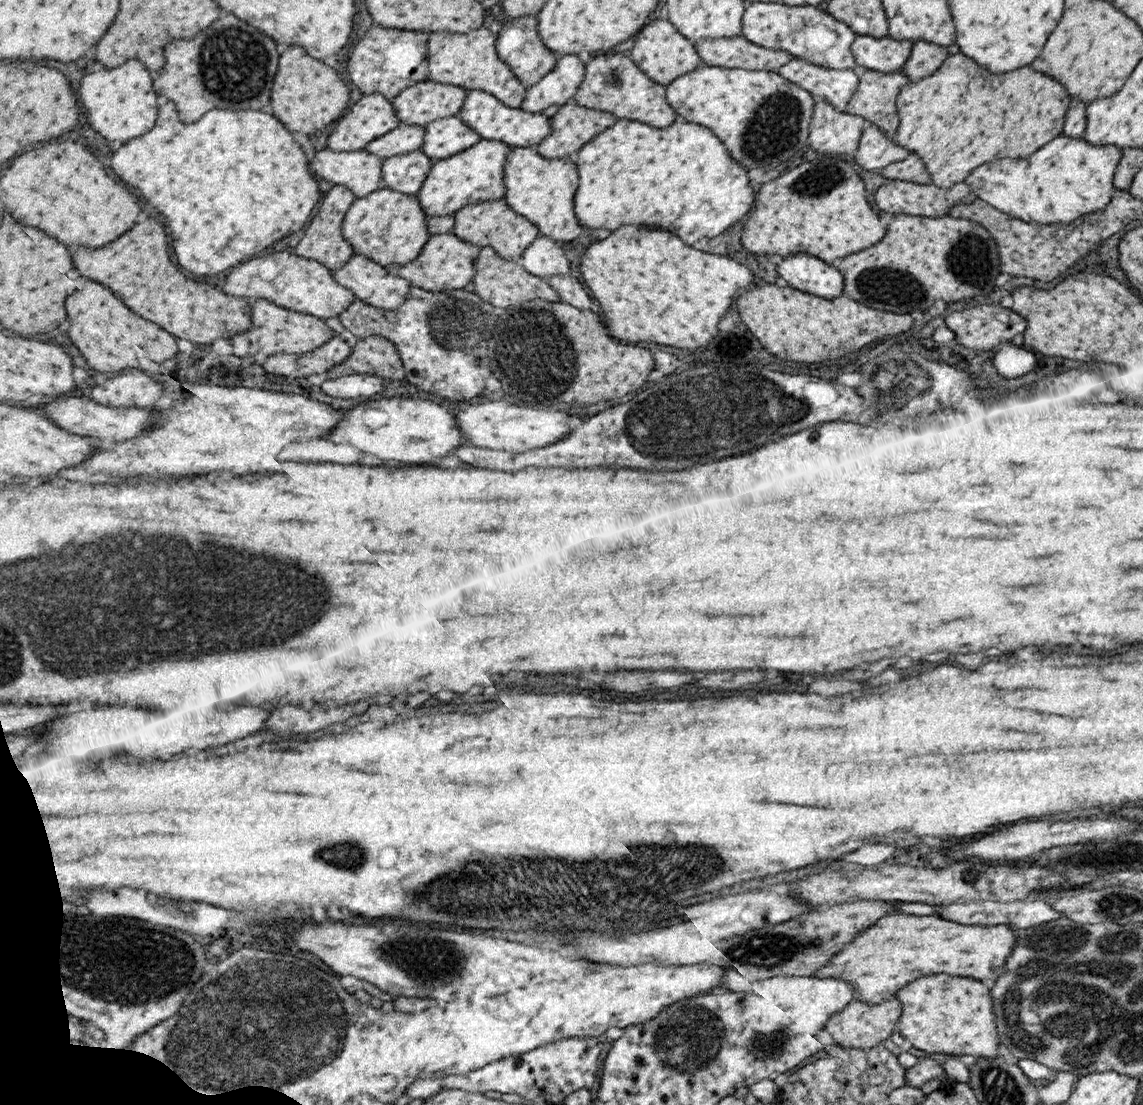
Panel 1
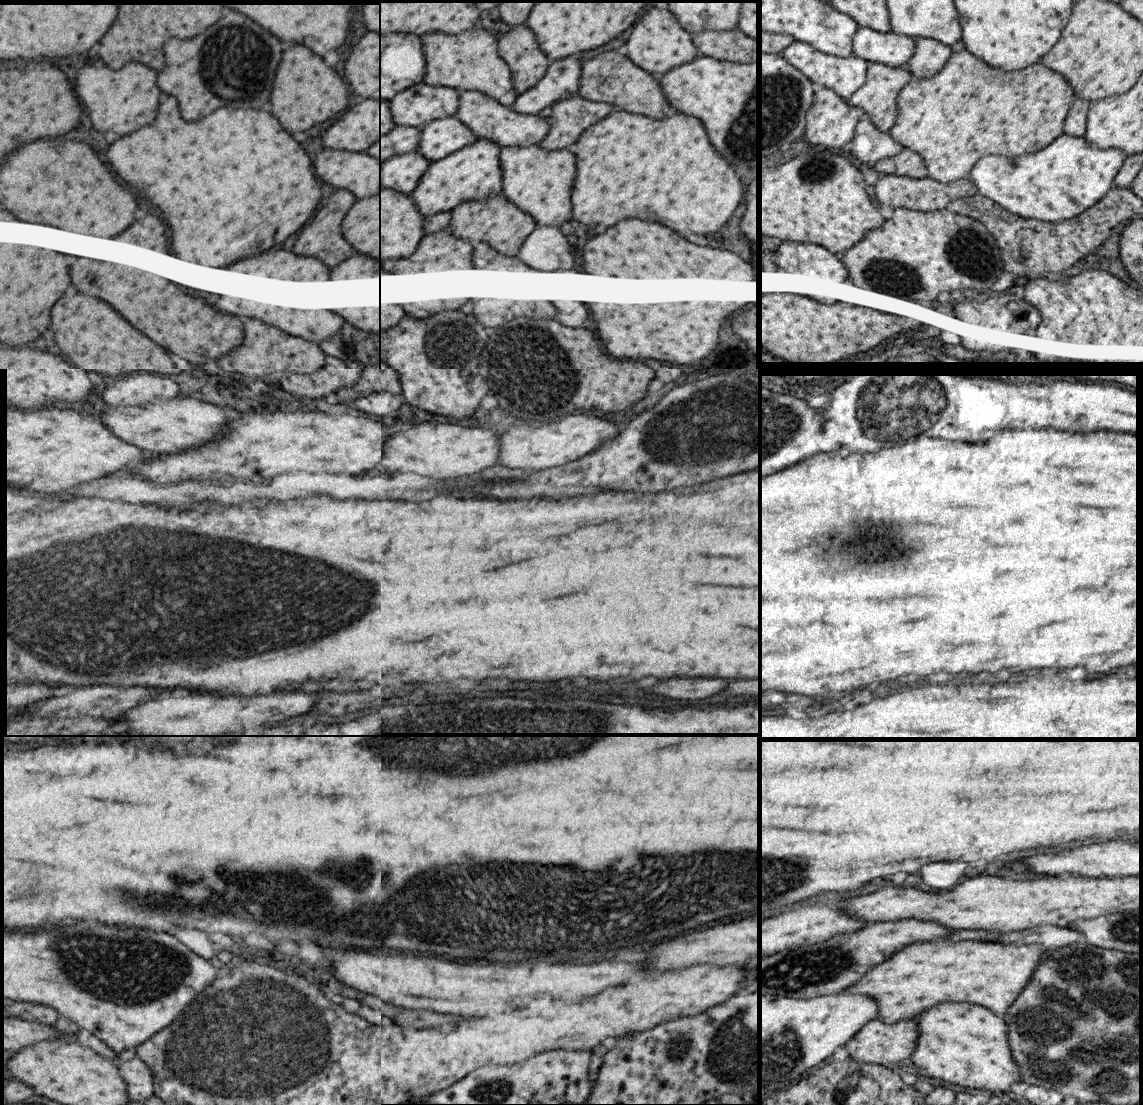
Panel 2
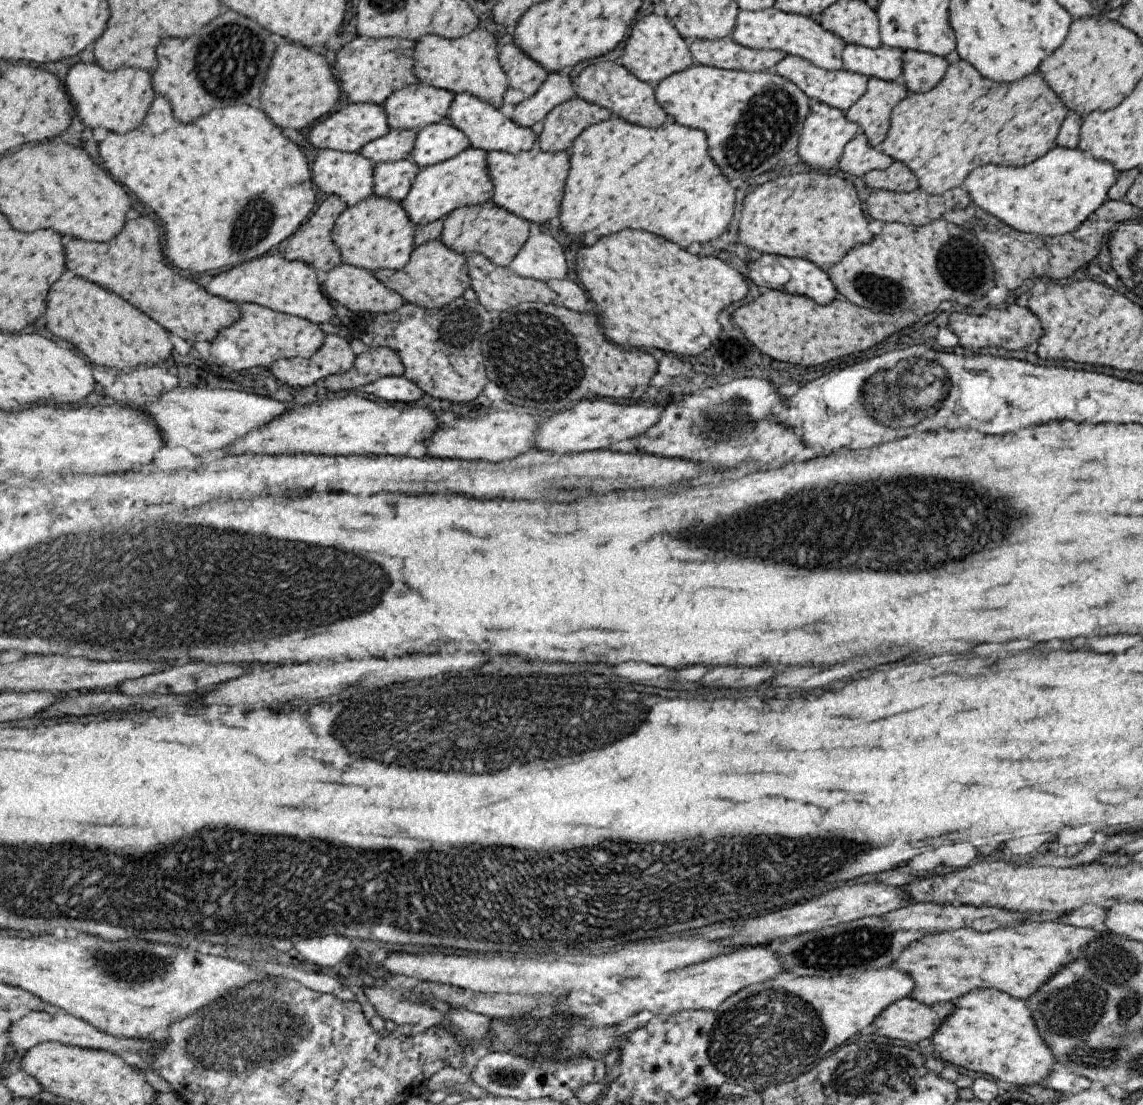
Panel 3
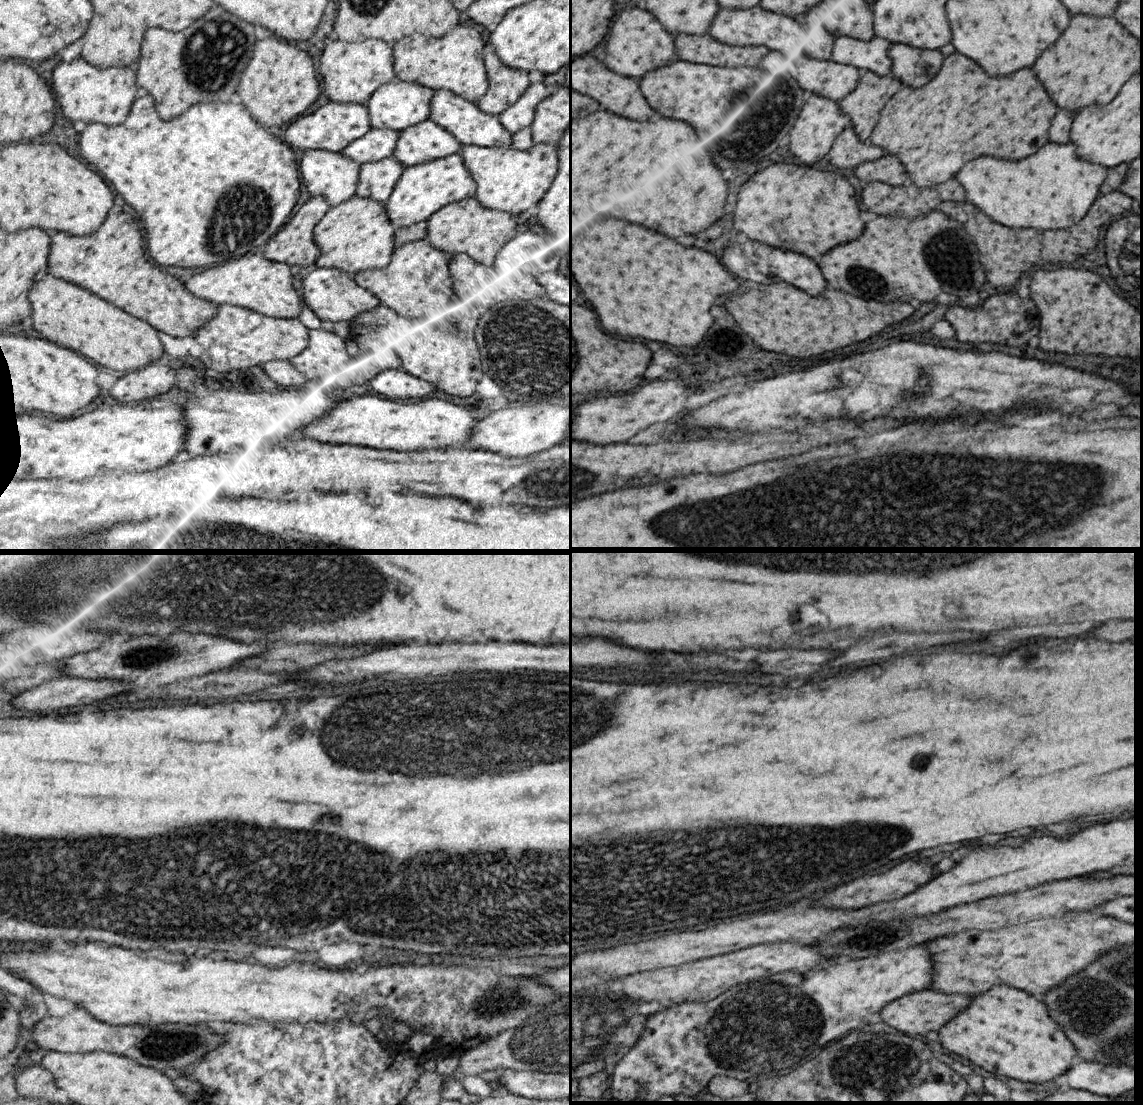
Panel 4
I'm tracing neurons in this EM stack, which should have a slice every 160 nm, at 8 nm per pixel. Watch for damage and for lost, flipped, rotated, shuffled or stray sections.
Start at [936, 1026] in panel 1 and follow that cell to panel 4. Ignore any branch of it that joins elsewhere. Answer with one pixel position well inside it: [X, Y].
[1004, 1031]

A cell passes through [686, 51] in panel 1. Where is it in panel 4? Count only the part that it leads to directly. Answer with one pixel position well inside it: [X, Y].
[637, 42]

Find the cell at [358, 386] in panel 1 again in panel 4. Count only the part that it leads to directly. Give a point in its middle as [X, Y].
[400, 385]

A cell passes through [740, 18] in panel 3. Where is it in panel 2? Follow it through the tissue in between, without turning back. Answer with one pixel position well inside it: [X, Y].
[806, 19]

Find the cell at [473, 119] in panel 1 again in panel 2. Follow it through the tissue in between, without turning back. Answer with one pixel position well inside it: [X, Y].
[491, 121]

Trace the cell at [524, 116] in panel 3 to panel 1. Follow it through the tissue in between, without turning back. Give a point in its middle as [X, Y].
[558, 87]

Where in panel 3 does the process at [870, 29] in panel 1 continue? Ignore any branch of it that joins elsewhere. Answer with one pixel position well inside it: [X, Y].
[851, 19]

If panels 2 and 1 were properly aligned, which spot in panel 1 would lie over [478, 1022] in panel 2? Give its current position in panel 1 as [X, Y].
[495, 1008]

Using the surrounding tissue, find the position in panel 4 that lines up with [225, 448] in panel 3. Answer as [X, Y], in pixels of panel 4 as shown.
[218, 447]

